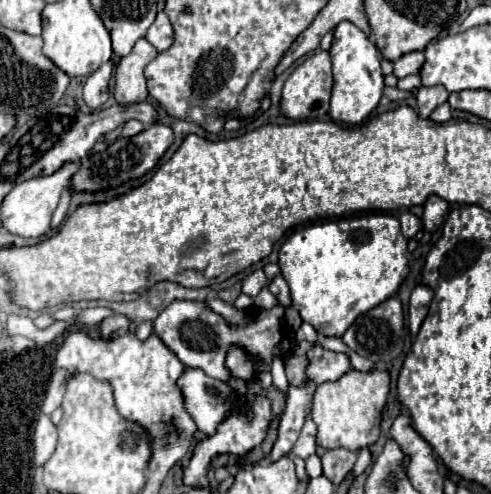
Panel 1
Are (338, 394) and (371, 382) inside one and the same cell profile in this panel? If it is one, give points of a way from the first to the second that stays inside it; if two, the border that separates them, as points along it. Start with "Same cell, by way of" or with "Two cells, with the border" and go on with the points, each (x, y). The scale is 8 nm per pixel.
Same cell, by way of (357, 395)

